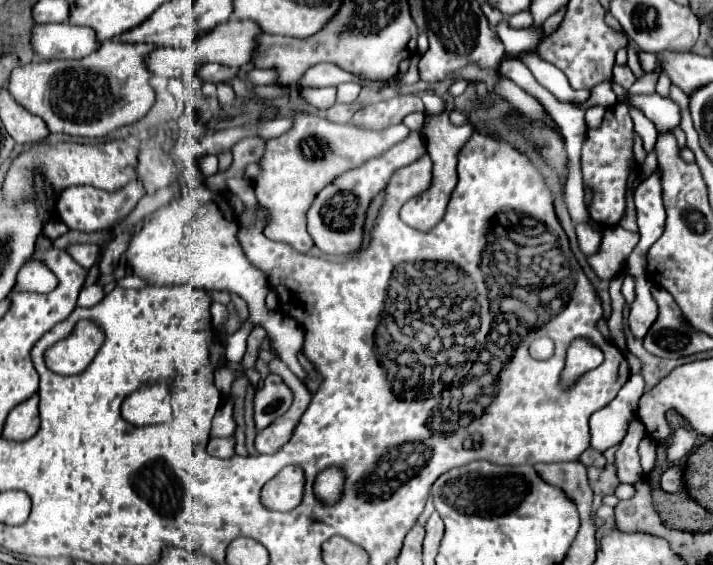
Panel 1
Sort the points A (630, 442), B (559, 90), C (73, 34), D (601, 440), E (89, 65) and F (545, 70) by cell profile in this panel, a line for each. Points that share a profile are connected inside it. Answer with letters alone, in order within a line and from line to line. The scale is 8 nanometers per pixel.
A
B F
C
D
E

